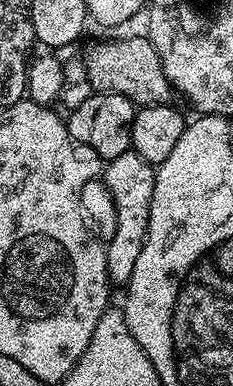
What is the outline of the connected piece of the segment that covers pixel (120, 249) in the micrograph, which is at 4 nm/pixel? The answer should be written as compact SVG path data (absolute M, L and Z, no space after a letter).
M132 149L123 152L123 156L108 159L104 167L105 190L113 201L113 214L117 217L117 227L114 228L113 235L105 246L110 283L128 283L131 272L135 272L135 260L139 260L139 252L143 252L149 227L151 196L155 192L156 175L154 166L147 160L143 160L143 156L139 156Z

